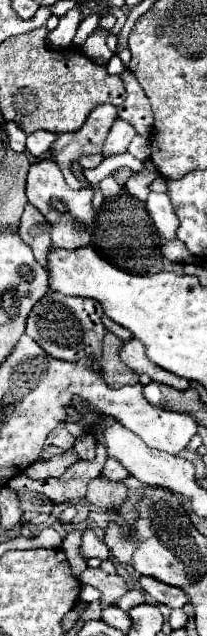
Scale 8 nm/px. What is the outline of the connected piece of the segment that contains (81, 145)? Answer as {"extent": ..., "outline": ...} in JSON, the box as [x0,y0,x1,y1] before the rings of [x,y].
{"extent":[49,105,117,189],"outline":[[[99,105],[89,113],[89,117],[85,119],[81,129],[73,131],[73,133],[59,133],[57,139],[53,141],[49,155],[61,167],[63,177],[71,189],[81,189],[79,179],[71,171],[73,161],[77,161],[83,155],[97,153],[99,149],[103,149],[107,131],[115,117],[117,117],[117,107]]]}

